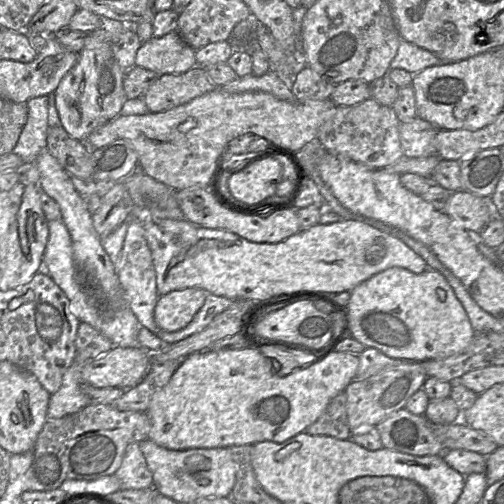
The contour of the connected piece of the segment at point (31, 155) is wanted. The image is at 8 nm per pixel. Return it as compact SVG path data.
M35 97L26 104L27 121L12 153L21 157L24 162L35 162L36 157L47 149L49 97Z

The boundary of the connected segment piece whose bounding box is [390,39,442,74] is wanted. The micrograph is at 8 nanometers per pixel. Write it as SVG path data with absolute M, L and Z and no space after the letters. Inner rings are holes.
M401 39L396 56L390 64L390 69L404 69L416 74L427 67L442 63L432 52Z

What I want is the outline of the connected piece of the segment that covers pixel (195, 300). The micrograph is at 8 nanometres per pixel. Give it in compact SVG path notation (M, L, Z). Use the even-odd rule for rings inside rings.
M184 288L159 296L154 309L157 326L168 332L184 328L201 309L207 294L201 288Z

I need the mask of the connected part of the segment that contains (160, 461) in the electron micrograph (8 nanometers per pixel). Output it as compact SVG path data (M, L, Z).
M150 439L139 442L147 466L152 473L153 488L178 503L204 497L230 497L235 484L236 466L228 447L170 450Z

